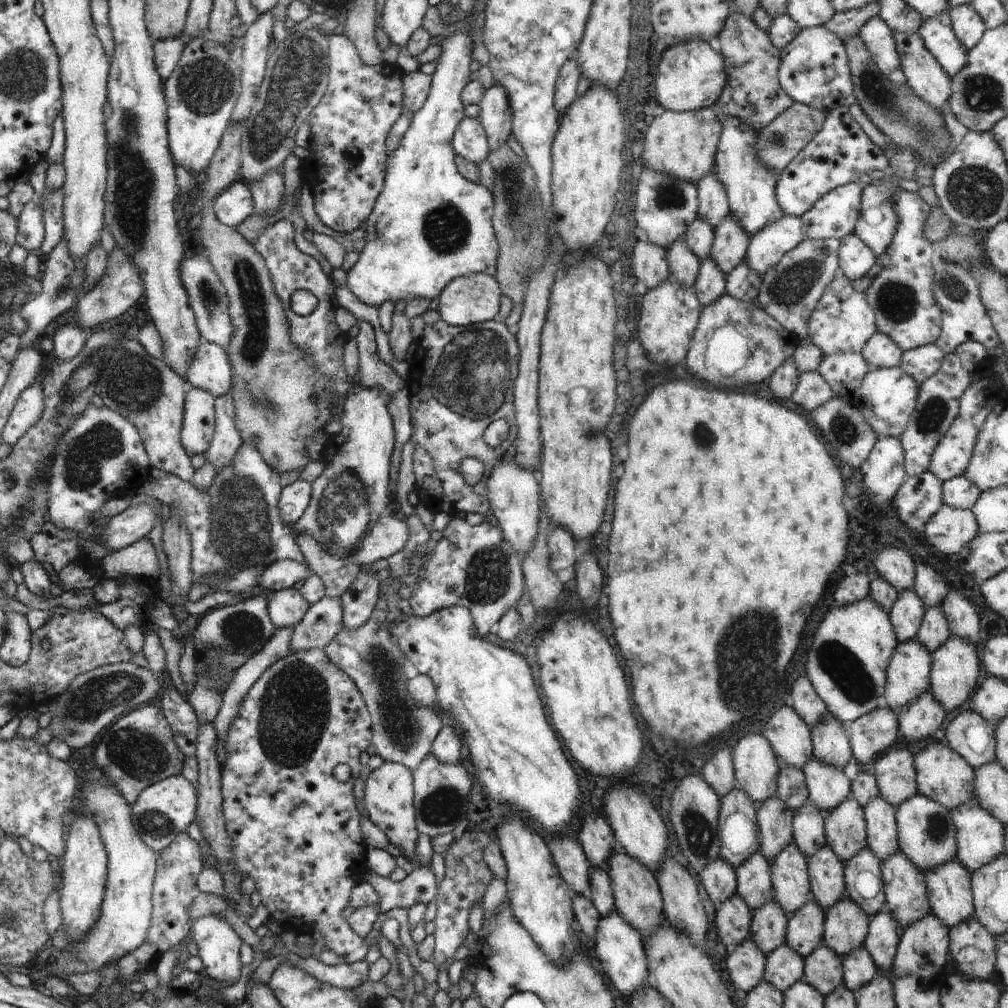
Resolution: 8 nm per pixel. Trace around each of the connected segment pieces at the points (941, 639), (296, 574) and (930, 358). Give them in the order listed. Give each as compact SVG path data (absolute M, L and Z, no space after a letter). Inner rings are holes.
M941 606L925 609L926 612L915 640L932 654L951 638L951 632Z
M282 560L270 563L262 578L258 580L260 589L280 591L292 588L299 581L306 581L311 575L310 568L305 561Z
M936 344L925 345L921 348L904 351L899 368L917 384L920 384L938 372L944 356Z

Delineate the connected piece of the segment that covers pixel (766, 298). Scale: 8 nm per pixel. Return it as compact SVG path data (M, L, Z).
M806 238L762 276L756 305L799 340L808 338L808 322L822 294L835 278L839 268L838 250L842 244L843 239Z

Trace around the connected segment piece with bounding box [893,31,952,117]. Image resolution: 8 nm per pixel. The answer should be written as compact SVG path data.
M894 31L893 37L901 60L901 69L906 75L910 88L927 105L934 107L944 117L944 106L949 101L951 76L937 63L932 53L924 46L922 38L916 31Z

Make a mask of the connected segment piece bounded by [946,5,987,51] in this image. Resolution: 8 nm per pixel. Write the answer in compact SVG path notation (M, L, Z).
M960 5L950 7L946 11L950 15L956 38L968 51L974 48L987 29L982 17L978 16L977 10L970 5Z

